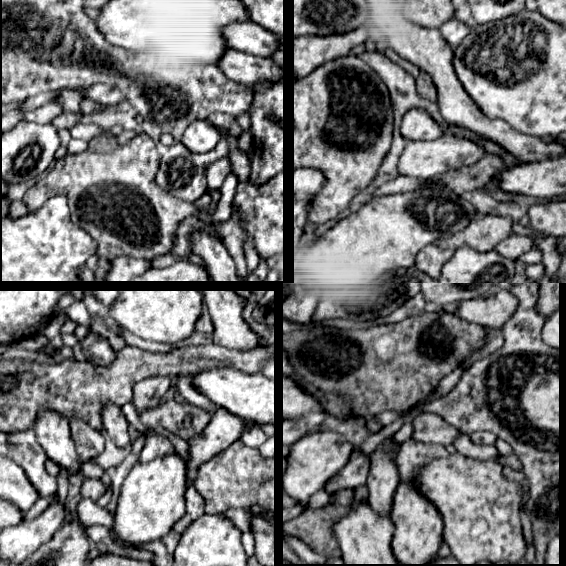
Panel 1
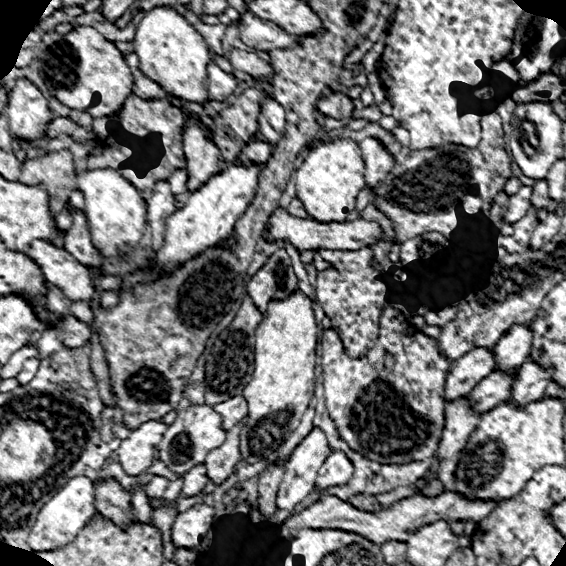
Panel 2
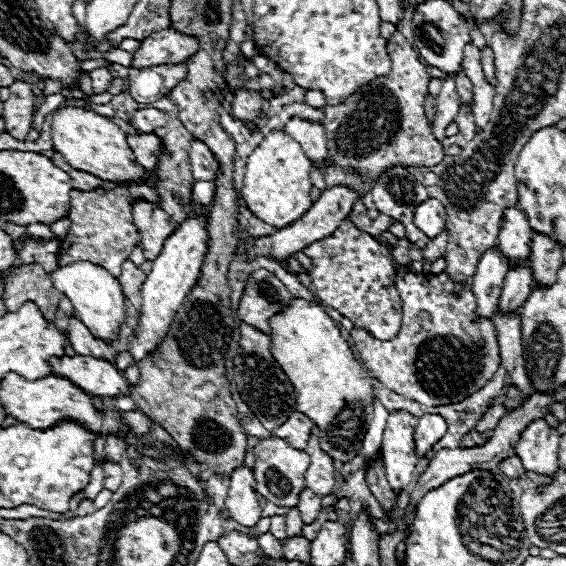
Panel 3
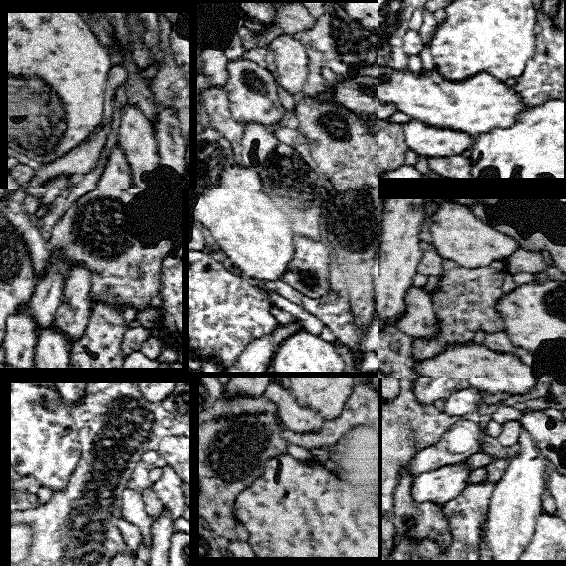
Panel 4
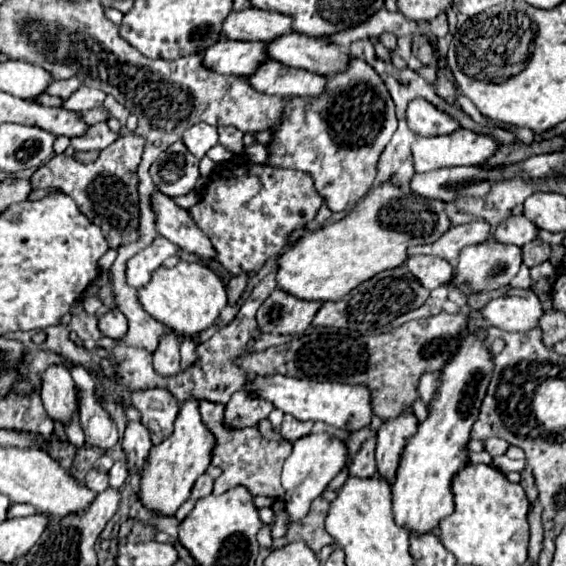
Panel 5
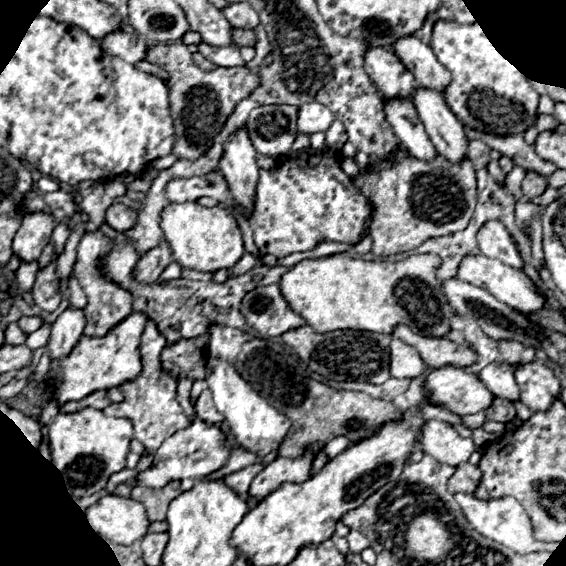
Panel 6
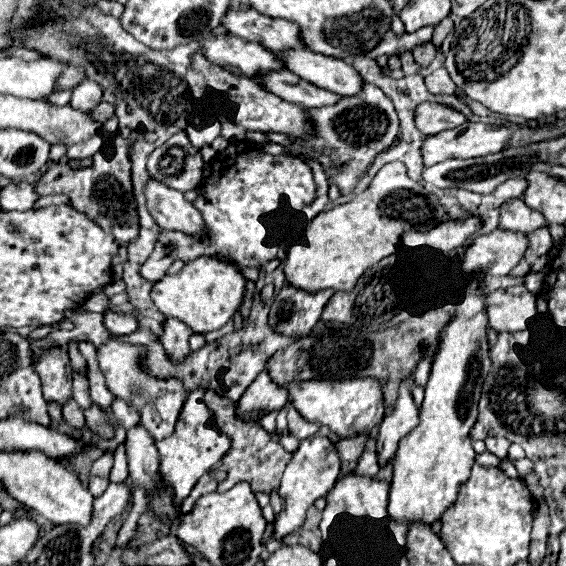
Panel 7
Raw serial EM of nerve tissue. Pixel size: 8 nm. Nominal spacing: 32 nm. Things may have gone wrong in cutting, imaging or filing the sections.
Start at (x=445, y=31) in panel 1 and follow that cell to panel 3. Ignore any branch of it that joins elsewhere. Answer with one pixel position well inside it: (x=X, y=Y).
(x=511, y=468)

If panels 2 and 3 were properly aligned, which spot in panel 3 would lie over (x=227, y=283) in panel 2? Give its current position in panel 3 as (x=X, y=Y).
(x=215, y=319)

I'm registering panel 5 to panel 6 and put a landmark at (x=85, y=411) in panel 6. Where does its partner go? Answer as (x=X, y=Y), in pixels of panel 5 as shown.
(x=198, y=502)

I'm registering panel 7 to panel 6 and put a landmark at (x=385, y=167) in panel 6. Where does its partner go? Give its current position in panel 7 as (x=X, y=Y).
(x=297, y=129)

